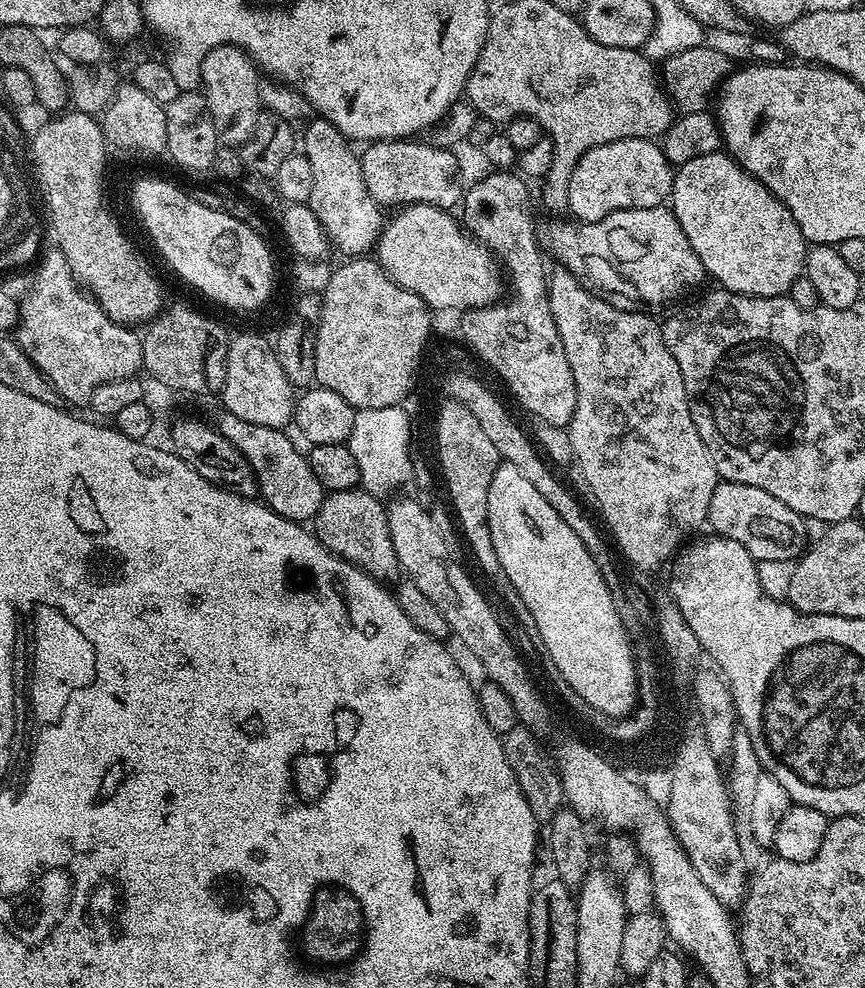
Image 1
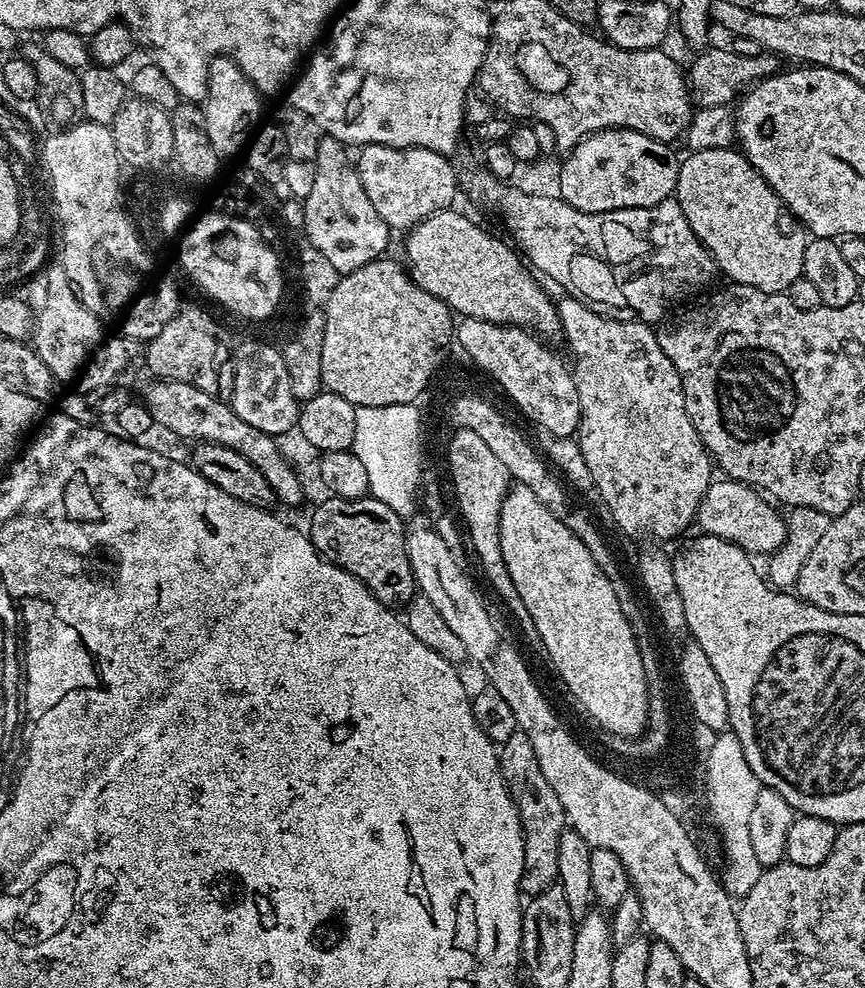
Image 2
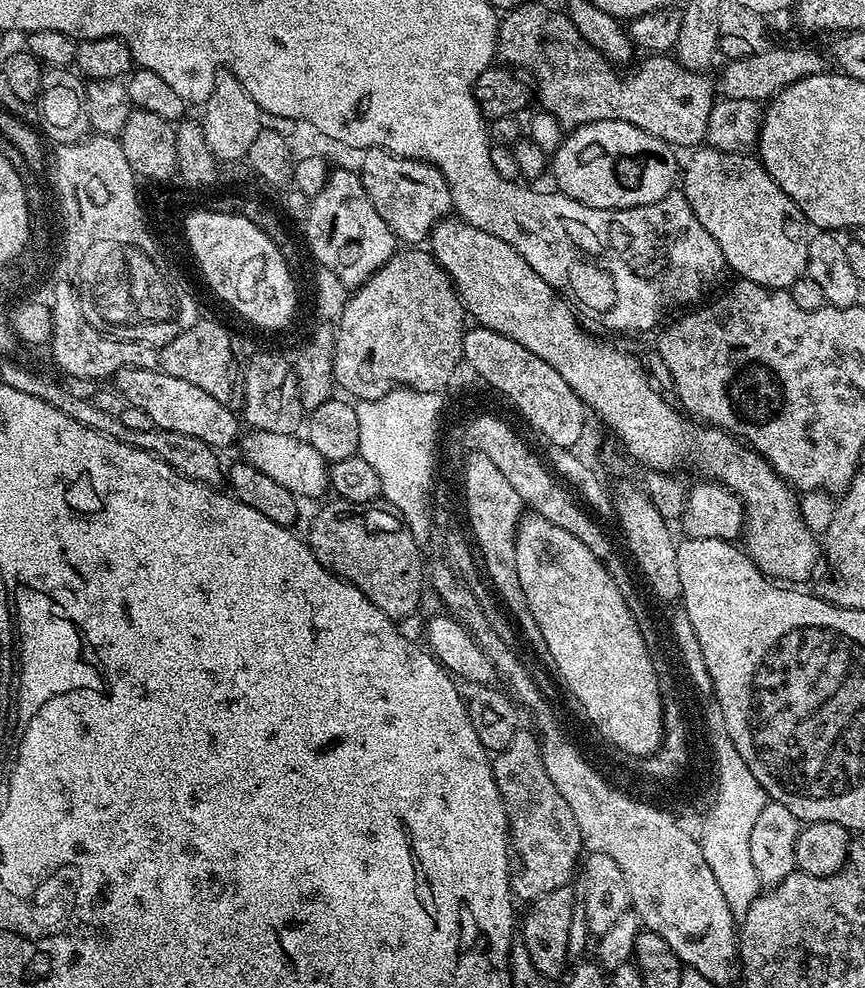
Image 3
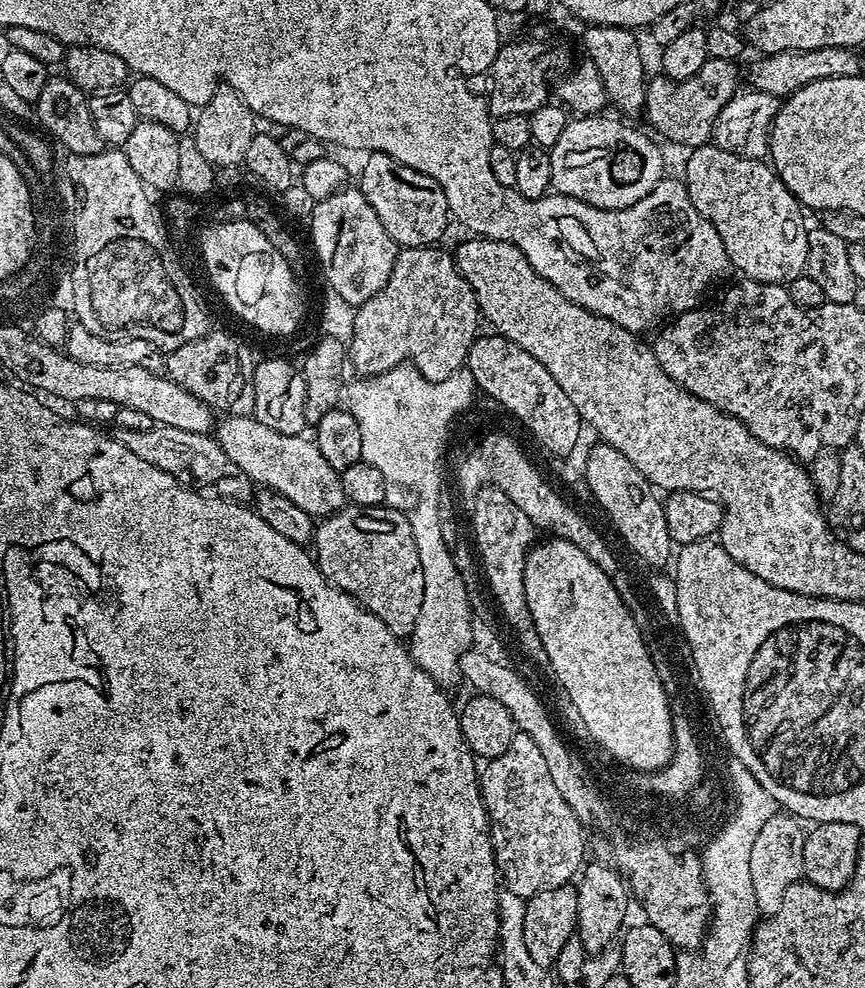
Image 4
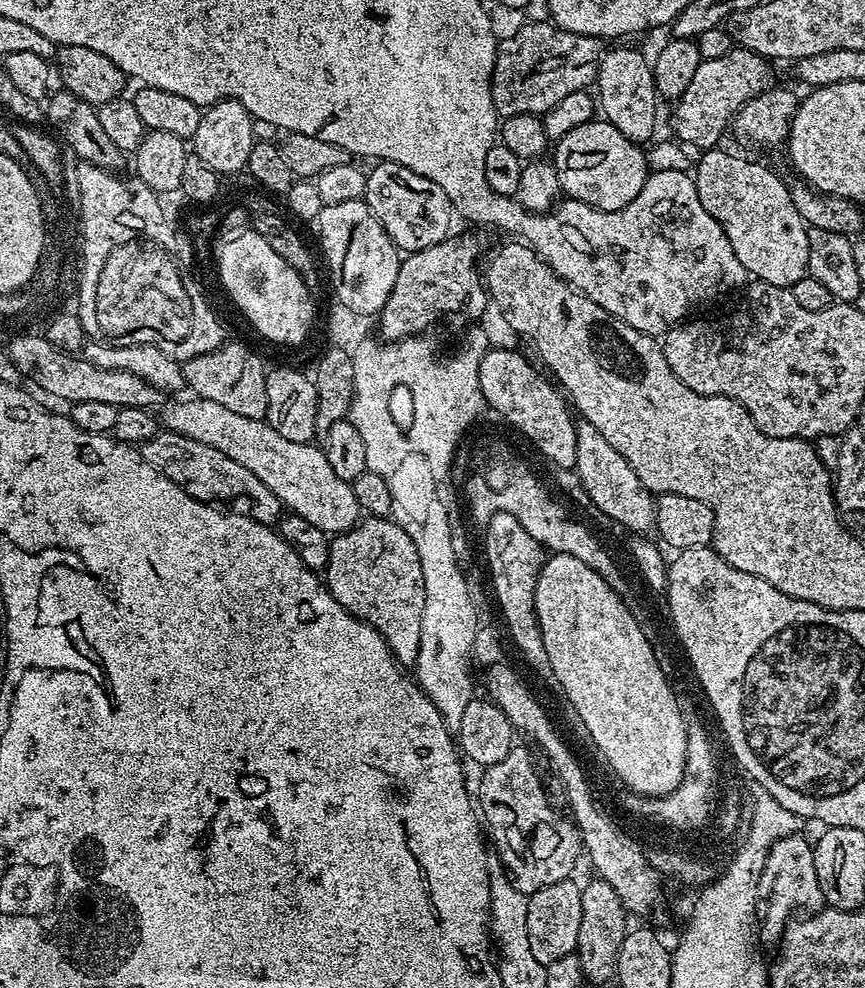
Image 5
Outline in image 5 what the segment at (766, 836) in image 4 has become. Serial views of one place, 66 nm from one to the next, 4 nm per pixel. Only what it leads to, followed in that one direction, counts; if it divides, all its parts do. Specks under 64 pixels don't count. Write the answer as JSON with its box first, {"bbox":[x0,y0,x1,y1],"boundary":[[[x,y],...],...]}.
{"bbox":[758,834,825,942],"boundary":[[[804,834],[784,836],[772,843],[764,860],[758,893],[758,932],[772,942],[779,941],[799,908],[819,910],[825,907],[824,895],[818,886],[818,874],[814,874],[813,845]]]}

